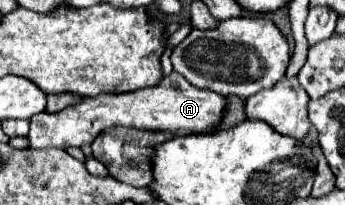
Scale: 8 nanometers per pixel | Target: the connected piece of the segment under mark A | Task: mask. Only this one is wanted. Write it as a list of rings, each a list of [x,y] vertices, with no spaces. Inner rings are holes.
[[[172,71],[166,75],[156,87],[138,89],[134,93],[118,93],[118,95],[96,95],[90,99],[82,99],[74,107],[66,107],[60,113],[38,113],[30,118],[28,139],[30,147],[82,147],[90,145],[98,133],[110,127],[134,127],[146,131],[168,131],[172,135],[206,135],[214,133],[224,119],[224,111],[228,109],[228,99],[206,89],[192,87],[182,75]]]

